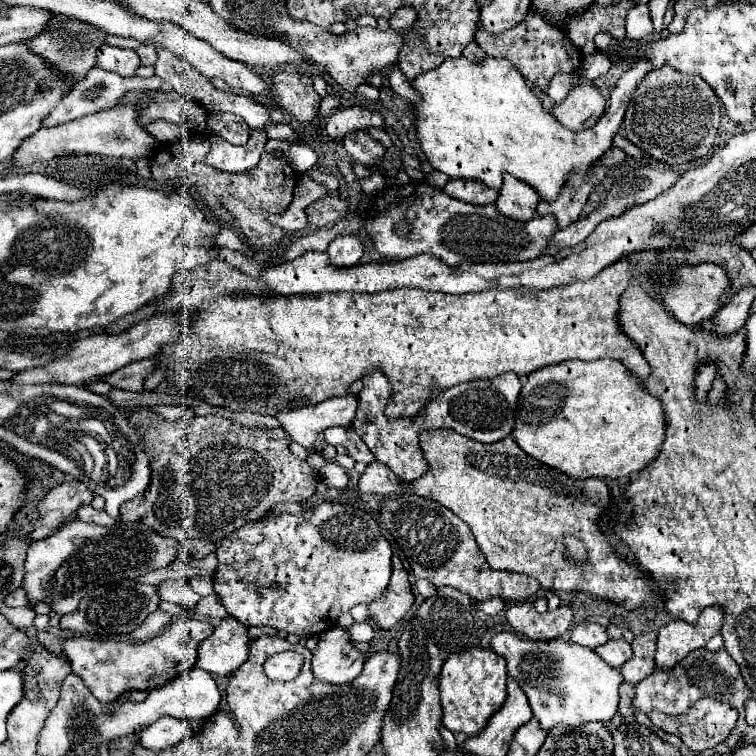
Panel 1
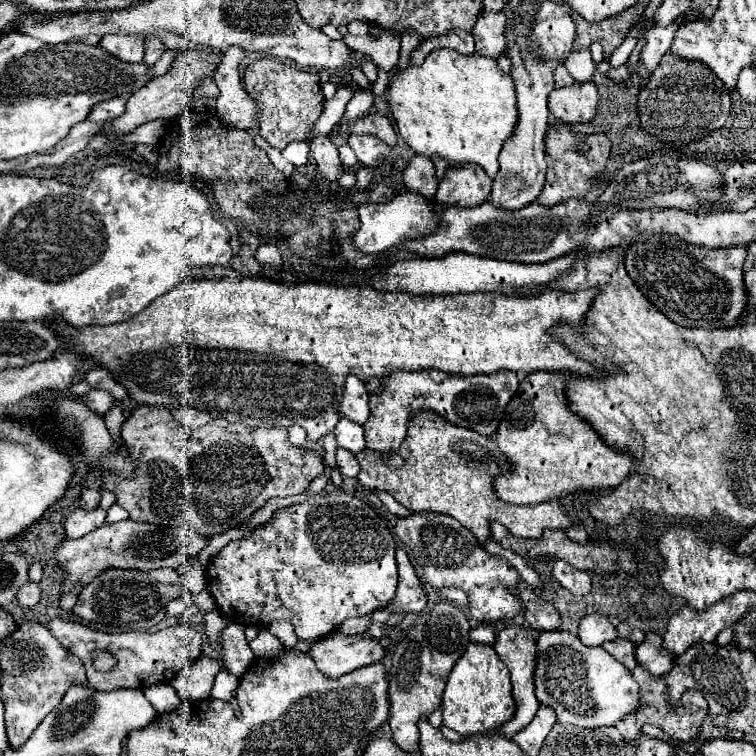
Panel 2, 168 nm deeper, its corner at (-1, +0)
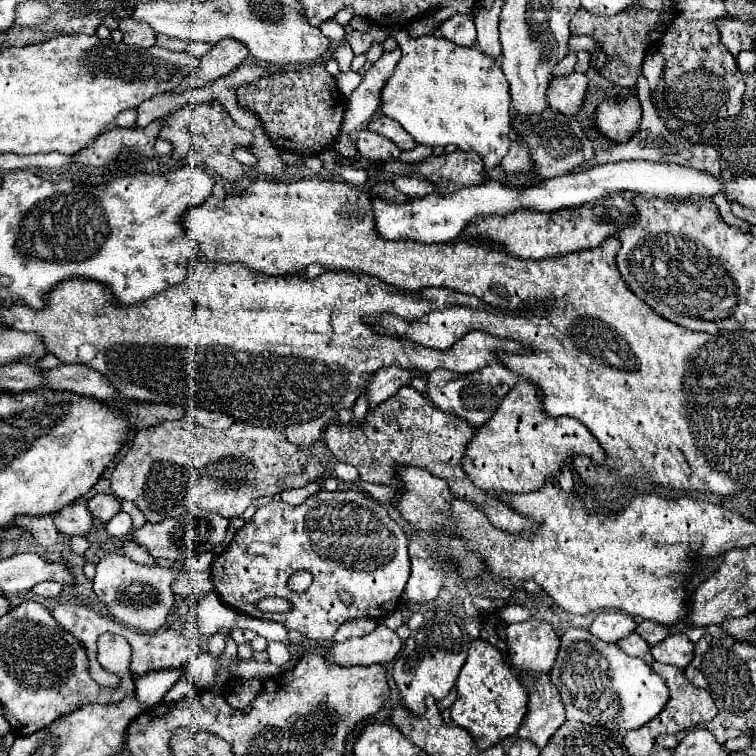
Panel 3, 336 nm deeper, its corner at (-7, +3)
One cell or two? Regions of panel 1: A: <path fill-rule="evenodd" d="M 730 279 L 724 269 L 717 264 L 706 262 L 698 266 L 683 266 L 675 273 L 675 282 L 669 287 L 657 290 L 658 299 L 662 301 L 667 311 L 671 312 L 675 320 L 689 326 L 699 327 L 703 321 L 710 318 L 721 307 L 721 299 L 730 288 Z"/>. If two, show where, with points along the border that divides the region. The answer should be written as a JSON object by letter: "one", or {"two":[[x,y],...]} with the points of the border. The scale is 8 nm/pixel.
{"A":"one"}

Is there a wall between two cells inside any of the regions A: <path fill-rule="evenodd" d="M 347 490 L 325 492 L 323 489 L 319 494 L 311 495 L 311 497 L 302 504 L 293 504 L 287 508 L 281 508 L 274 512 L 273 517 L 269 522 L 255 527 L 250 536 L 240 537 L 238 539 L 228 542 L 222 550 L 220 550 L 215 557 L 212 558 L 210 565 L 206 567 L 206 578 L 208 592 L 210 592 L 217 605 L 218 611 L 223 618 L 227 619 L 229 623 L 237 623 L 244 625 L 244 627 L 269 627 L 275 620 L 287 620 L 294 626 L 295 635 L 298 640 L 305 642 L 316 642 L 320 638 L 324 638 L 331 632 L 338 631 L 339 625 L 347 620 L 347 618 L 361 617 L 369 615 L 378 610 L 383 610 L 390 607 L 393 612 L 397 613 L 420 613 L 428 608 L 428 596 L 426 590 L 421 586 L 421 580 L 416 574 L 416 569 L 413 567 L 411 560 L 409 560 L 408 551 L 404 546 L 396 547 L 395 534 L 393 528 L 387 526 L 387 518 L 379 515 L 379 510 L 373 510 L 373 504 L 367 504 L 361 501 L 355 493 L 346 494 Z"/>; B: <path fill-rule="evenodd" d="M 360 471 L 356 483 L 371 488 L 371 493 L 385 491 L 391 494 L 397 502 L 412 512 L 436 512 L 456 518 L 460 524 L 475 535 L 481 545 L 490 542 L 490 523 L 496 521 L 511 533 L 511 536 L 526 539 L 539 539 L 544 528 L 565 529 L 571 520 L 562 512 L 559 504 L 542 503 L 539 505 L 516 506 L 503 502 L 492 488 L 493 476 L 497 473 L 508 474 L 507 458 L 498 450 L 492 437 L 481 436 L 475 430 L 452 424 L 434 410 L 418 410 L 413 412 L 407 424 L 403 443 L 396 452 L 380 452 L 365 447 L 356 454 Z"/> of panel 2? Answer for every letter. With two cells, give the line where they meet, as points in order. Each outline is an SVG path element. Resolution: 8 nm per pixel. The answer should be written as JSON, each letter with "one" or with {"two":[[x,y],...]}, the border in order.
{"A":{"two":[[396,547],[397,585],[389,605]]},"B":"one"}

